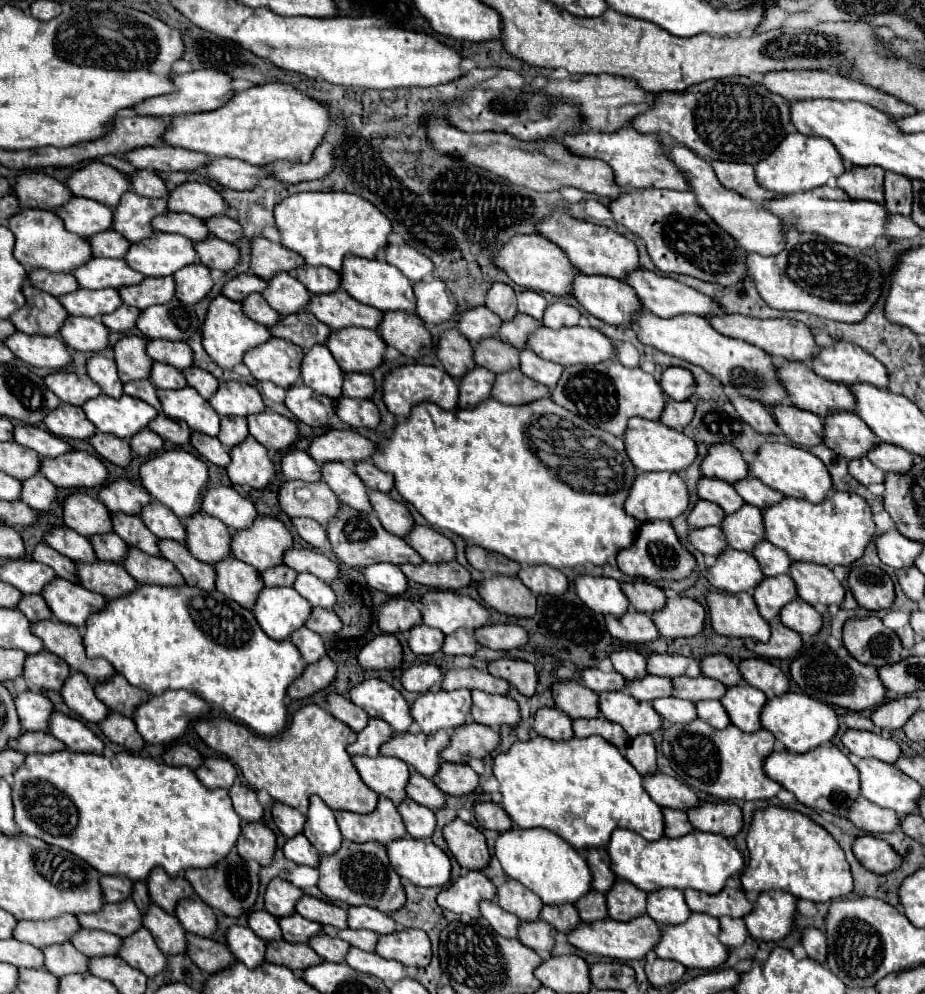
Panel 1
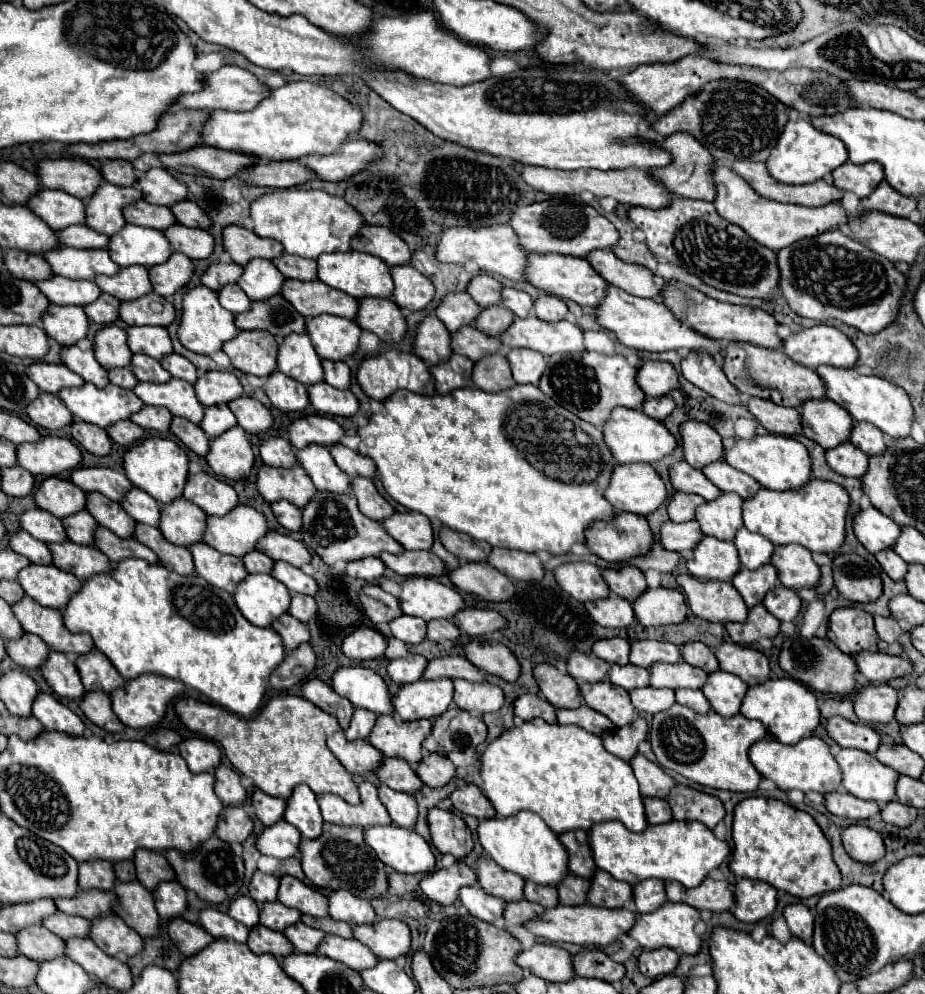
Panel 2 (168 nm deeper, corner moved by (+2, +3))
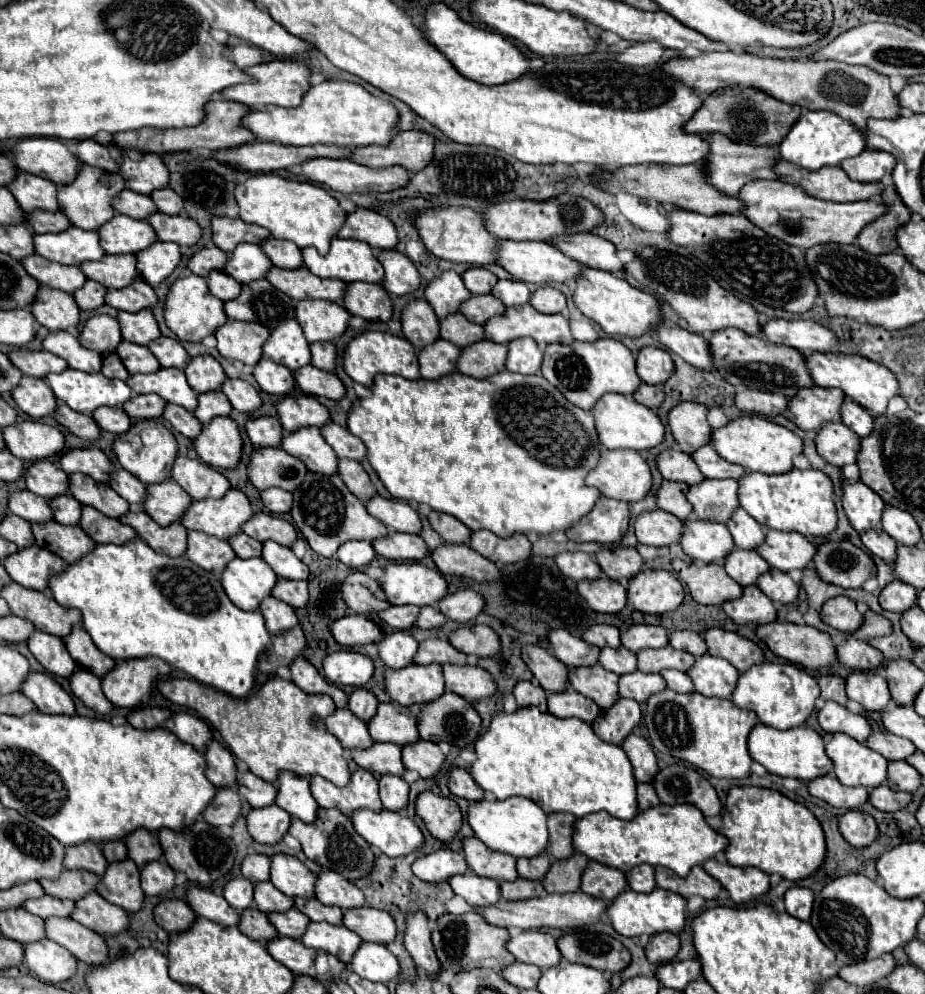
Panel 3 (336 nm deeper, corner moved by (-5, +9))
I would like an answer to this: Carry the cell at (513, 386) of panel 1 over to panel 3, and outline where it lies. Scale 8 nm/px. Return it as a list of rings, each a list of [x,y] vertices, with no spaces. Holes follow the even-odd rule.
[[[479,341],[465,347],[457,361],[457,371],[475,379],[487,379],[495,373],[505,371],[507,345],[493,341]]]

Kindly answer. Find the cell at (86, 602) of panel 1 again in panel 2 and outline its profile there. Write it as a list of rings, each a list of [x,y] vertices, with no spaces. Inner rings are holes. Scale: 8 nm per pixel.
[[[30,565],[18,573],[18,583],[24,593],[50,609],[62,609],[72,591],[78,591],[80,581],[54,565]]]

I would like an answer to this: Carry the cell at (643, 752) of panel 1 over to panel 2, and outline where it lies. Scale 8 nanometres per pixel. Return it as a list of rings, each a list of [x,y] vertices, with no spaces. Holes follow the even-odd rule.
[[[636,717],[630,725],[602,735],[602,743],[608,753],[612,753],[624,761],[630,761],[634,757],[634,753],[638,751],[638,743],[646,739],[646,733],[648,733],[646,721],[642,717]]]

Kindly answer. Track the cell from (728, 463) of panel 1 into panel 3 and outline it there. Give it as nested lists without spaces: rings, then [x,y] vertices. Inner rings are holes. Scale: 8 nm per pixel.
[[[681,403],[669,411],[671,431],[685,453],[693,453],[693,449],[701,449],[701,445],[709,443],[709,435],[713,427],[707,421],[707,409],[695,403]]]

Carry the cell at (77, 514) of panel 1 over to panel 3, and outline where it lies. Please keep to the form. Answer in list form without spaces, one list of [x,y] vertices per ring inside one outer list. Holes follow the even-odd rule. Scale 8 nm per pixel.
[[[37,461],[25,471],[27,489],[43,499],[69,495],[69,475],[51,461]]]

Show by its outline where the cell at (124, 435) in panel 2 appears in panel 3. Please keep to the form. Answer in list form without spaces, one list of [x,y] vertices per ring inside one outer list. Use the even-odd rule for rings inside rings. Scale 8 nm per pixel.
[[[119,407],[117,409],[97,409],[93,413],[93,419],[97,421],[97,425],[103,431],[109,431],[109,433],[115,433],[115,435],[121,435],[127,429],[131,429],[129,415]]]

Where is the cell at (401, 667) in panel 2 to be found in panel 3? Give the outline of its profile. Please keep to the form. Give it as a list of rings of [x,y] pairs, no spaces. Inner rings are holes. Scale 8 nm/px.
[[[395,631],[377,641],[377,647],[379,657],[389,669],[403,669],[407,665],[413,665],[413,657],[417,655],[419,643],[411,637],[409,631]]]

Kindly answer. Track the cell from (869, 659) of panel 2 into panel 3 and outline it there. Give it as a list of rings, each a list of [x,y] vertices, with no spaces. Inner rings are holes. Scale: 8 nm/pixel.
[[[855,637],[847,639],[843,645],[837,647],[837,657],[839,663],[849,665],[855,671],[875,671],[885,663],[885,655],[879,649]]]

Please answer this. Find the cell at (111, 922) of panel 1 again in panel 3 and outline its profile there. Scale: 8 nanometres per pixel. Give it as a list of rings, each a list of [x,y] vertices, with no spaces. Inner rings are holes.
[[[65,869],[59,879],[41,879],[41,885],[47,895],[57,899],[71,899],[79,901],[87,893],[97,891],[99,877],[89,871],[69,871]]]

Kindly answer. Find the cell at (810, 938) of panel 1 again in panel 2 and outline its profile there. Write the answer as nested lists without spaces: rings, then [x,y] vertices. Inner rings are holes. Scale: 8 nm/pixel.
[[[802,903],[788,905],[784,909],[784,919],[786,919],[788,929],[792,931],[792,935],[800,937],[802,941],[806,941],[810,945],[810,935],[812,935],[814,919],[812,919],[812,913],[808,911],[808,907],[802,905]]]

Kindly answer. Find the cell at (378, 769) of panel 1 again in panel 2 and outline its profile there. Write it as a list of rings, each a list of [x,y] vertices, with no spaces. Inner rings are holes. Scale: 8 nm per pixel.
[[[344,731],[332,733],[326,737],[328,749],[338,757],[338,761],[350,771],[358,775],[372,773],[374,767],[378,767],[378,761],[382,761],[382,753],[374,749],[368,741],[356,739],[348,741],[344,737]]]

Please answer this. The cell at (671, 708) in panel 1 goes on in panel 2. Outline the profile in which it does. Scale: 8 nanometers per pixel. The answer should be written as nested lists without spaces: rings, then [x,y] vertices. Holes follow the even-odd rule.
[[[638,687],[638,689],[630,689],[628,691],[630,701],[634,705],[634,709],[638,709],[640,713],[658,713],[658,711],[666,711],[670,709],[676,699],[674,699],[674,691],[672,689],[654,689],[654,687]]]

